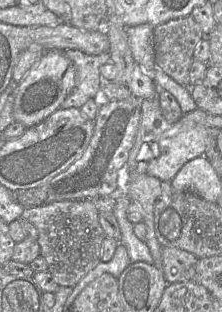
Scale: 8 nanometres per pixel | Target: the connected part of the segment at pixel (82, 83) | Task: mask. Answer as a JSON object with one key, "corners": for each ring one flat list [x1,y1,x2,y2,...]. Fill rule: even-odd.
{"corners":[[67,49,64,54,75,66,76,83,60,108,81,108,89,99,94,99,99,106,110,101,103,98,100,76,100,67,111,60,109,53,89,55,79,50]]}

